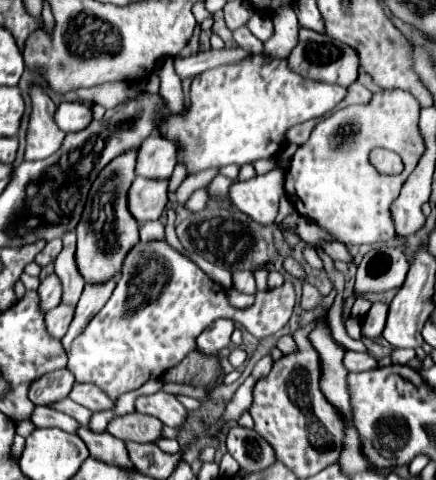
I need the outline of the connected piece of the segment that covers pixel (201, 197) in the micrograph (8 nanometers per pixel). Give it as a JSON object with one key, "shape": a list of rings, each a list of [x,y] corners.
{"shape":[[[204,187],[204,189],[200,189],[200,191],[194,191],[194,193],[190,195],[190,199],[184,203],[184,207],[186,207],[188,211],[202,211],[202,209],[206,209],[206,203],[208,203],[208,191],[206,191],[206,187]]]}

